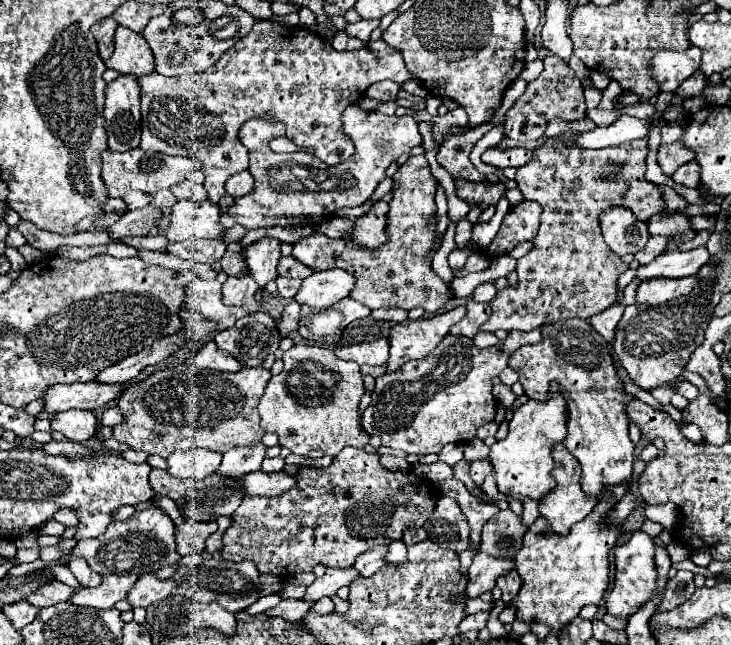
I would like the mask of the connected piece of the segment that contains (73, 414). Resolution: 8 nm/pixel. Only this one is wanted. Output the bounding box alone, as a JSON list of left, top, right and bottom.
[52,409,96,441]

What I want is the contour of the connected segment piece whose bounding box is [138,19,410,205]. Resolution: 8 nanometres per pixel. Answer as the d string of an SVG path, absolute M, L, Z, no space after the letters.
M270 19L258 21L250 35L240 39L216 61L216 65L202 73L164 77L154 71L138 79L142 85L140 147L144 151L164 151L168 155L190 155L192 159L200 161L200 171L206 177L204 187L208 191L208 201L218 205L218 201L226 195L226 179L248 167L248 149L238 139L238 129L246 119L268 117L272 121L284 121L286 137L290 141L294 141L298 147L312 149L314 155L324 163L338 165L350 159L354 151L352 139L348 139L342 129L344 109L362 99L372 83L384 79L396 81L400 85L410 81L410 73L406 71L400 51L384 57L378 57L368 47L362 47L358 51L336 51L328 41L306 27L286 27Z

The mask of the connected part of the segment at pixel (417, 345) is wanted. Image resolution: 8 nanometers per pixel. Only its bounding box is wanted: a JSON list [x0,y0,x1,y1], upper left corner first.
[388,307,466,371]

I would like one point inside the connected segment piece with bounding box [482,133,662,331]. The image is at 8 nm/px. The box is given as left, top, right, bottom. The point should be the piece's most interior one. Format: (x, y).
(571, 272)

